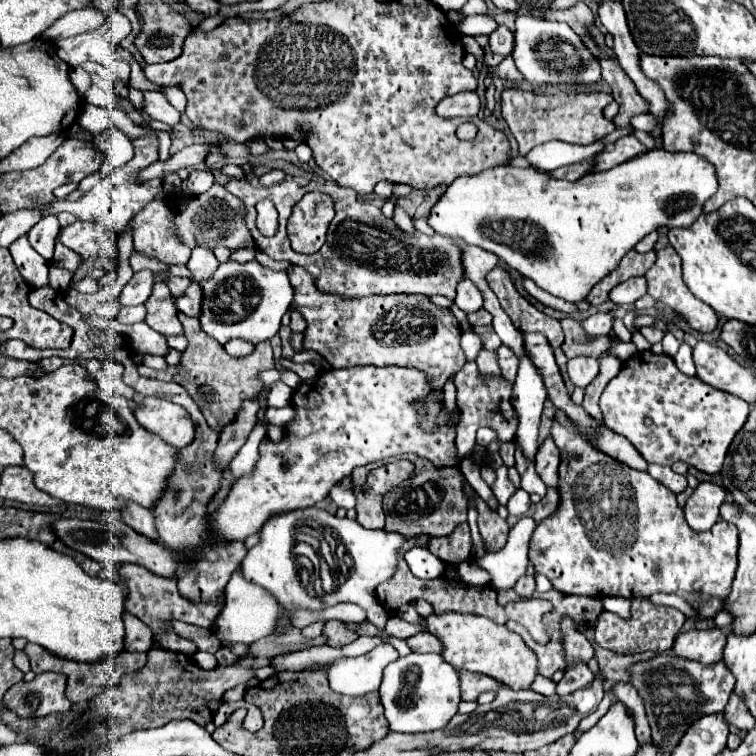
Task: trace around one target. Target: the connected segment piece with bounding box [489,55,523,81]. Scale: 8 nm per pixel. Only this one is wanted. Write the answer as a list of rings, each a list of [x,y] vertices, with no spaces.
[[[511,55],[507,56],[498,66],[489,68],[489,71],[506,80],[521,81],[523,79]]]

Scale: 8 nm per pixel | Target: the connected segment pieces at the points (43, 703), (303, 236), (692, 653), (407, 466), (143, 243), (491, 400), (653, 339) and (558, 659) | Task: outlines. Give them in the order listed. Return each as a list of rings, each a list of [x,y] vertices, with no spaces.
[[[42,672],[32,682],[18,682],[6,690],[2,704],[22,718],[46,716],[62,712],[72,702],[64,694],[66,676],[56,672]]]
[[[304,196],[288,218],[288,238],[296,252],[318,252],[326,240],[328,224],[334,216],[334,204],[324,196]]]
[[[694,628],[676,636],[674,654],[702,664],[714,664],[722,660],[724,644],[726,636],[720,628],[708,628],[708,630]]]
[[[398,460],[382,468],[370,470],[368,480],[362,486],[354,486],[356,512],[358,512],[356,520],[364,528],[384,528],[382,498],[394,486],[410,478],[412,472],[414,472],[414,464],[410,460]]]
[[[162,192],[132,220],[134,250],[168,266],[186,266],[190,250],[176,240],[176,232],[172,228],[172,202],[174,196]]]
[[[466,362],[460,372],[452,376],[454,386],[458,390],[458,410],[460,410],[460,420],[456,424],[456,450],[460,458],[468,458],[472,448],[474,448],[474,438],[476,430],[480,426],[490,426],[498,432],[500,440],[512,440],[516,432],[516,414],[512,412],[510,404],[510,390],[512,384],[508,384],[504,378],[488,378],[482,380],[476,368],[476,362]]]
[[[644,326],[644,328],[640,328],[640,334],[642,334],[650,344],[662,342],[662,338],[664,338],[664,332],[662,332],[660,328],[654,328],[654,326]]]
[[[560,628],[552,630],[552,640],[546,646],[540,646],[540,644],[532,642],[532,638],[524,638],[524,642],[538,656],[538,664],[540,664],[540,674],[542,676],[550,678],[552,672],[556,672],[558,668],[562,668],[562,670],[566,668],[564,652],[562,652],[562,642],[560,642]]]

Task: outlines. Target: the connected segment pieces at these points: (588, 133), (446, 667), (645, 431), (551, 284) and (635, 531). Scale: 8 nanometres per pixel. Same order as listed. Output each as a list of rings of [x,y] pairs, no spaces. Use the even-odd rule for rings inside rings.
[[[508,88],[502,92],[502,116],[508,122],[514,138],[520,144],[520,154],[528,154],[534,146],[548,140],[564,140],[572,144],[592,144],[602,136],[614,132],[614,124],[602,114],[604,106],[612,102],[610,94],[604,92],[582,92],[568,94],[560,92],[556,96],[538,96],[534,92]]]
[[[410,654],[388,664],[380,684],[380,700],[390,730],[406,734],[442,730],[458,712],[458,686],[458,674],[454,666],[450,666],[440,654]]]
[[[650,350],[624,362],[624,368],[604,388],[600,408],[606,428],[628,438],[646,462],[672,466],[676,460],[684,460],[708,474],[720,472],[728,444],[750,412],[748,402],[708,388],[696,376],[682,374],[670,356]],[[644,416],[652,418],[652,426],[644,424]]]
[[[652,148],[648,152],[642,152],[630,160],[626,160],[624,164],[612,168],[612,170],[606,170],[606,172],[592,172],[592,174],[586,174],[582,176],[582,180],[576,180],[576,182],[568,182],[568,180],[554,180],[554,178],[548,178],[544,172],[540,172],[538,168],[514,168],[514,166],[496,166],[496,168],[490,168],[490,170],[484,170],[480,174],[474,174],[474,176],[460,176],[456,178],[448,190],[444,192],[444,196],[438,200],[438,204],[432,208],[430,216],[428,216],[428,224],[438,232],[438,234],[444,234],[444,236],[458,236],[462,238],[464,242],[468,244],[474,244],[474,246],[480,246],[488,252],[494,252],[498,258],[502,258],[510,268],[518,270],[522,276],[528,276],[532,278],[542,290],[546,290],[548,294],[552,296],[558,296],[562,300],[568,300],[568,302],[580,302],[588,296],[588,292],[594,288],[594,284],[598,284],[608,272],[612,272],[616,268],[616,264],[622,260],[622,256],[632,250],[646,234],[650,234],[652,230],[658,230],[660,226],[668,226],[668,228],[690,228],[690,224],[694,220],[698,220],[698,216],[702,214],[702,208],[704,208],[704,202],[716,192],[718,188],[718,178],[716,178],[716,168],[700,154],[696,152],[668,152],[664,148]],[[532,226],[538,226],[544,230],[544,248],[542,248],[542,254],[540,254],[540,238],[530,244],[528,238],[524,238],[522,234],[530,234],[530,232],[524,232],[524,230],[530,230]]]
[[[556,422],[552,426],[552,438],[562,454],[558,470],[560,504],[554,514],[536,526],[530,540],[530,562],[556,590],[578,596],[622,596],[628,600],[650,598],[656,592],[664,592],[684,598],[692,608],[696,608],[698,598],[728,596],[738,563],[739,537],[734,524],[720,520],[712,530],[696,532],[688,526],[682,508],[676,502],[676,494],[648,472],[628,468],[592,448],[578,432],[560,428]]]

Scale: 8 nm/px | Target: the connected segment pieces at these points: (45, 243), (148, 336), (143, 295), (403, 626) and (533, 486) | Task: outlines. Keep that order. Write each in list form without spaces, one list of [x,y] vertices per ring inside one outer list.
[[[44,216],[44,218],[28,232],[28,240],[30,240],[32,248],[34,248],[40,256],[44,256],[46,260],[52,260],[58,232],[60,232],[58,218],[56,218],[56,216]]]
[[[144,322],[134,324],[134,326],[124,326],[124,330],[120,334],[124,338],[128,338],[128,344],[132,346],[134,352],[164,356],[166,350],[168,350],[168,344],[166,344],[164,336],[158,334],[156,330],[148,328]]]
[[[144,270],[144,272],[136,272],[132,276],[132,280],[124,286],[122,294],[120,294],[120,304],[122,306],[138,306],[144,304],[152,292],[154,280],[152,280],[152,272]]]
[[[390,616],[388,622],[386,622],[384,632],[390,634],[390,636],[396,636],[396,638],[410,638],[410,636],[420,632],[420,626],[418,624],[410,624],[410,622],[402,620],[400,616]]]
[[[520,448],[516,452],[516,464],[514,466],[520,474],[520,488],[524,488],[528,494],[540,494],[540,496],[546,494],[546,484],[540,480],[538,472],[534,470],[534,462],[528,464],[528,460],[524,460]]]

